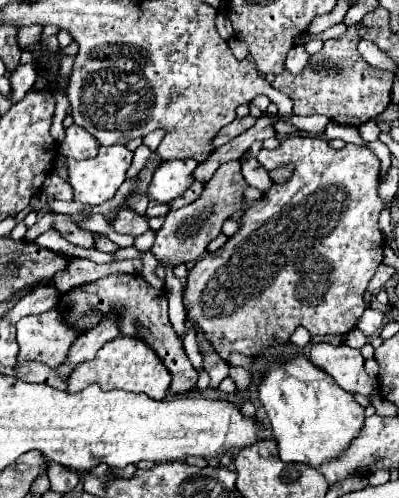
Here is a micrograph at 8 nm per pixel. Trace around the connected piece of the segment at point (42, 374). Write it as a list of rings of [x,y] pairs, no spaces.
[[[29,362],[23,366],[17,366],[17,376],[27,382],[45,382],[51,388],[57,388],[63,392],[67,390],[67,380],[69,380],[69,374],[59,378],[59,374],[55,370],[51,370],[49,366],[41,364],[41,362]]]

